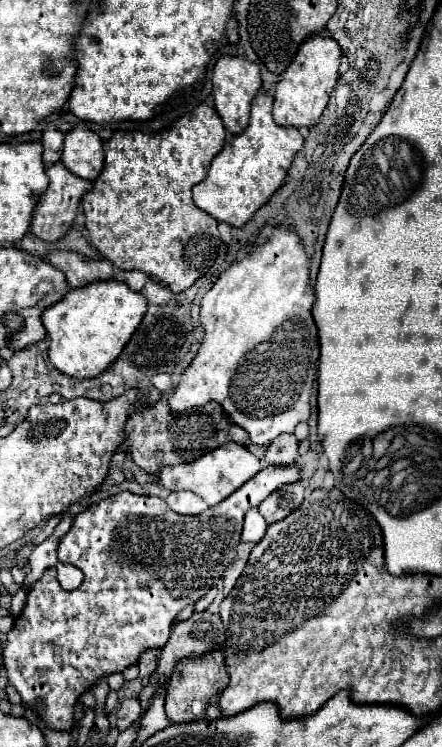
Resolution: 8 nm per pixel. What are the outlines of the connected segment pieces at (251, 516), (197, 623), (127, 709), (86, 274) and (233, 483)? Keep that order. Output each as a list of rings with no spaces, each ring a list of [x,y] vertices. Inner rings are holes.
[[[250,508],[244,518],[244,528],[242,528],[242,542],[260,542],[266,534],[266,520],[258,512],[258,508]]]
[[[194,612],[188,620],[176,622],[172,626],[172,634],[158,656],[156,676],[170,676],[172,666],[182,658],[196,658],[206,650],[220,648],[220,640],[224,638],[222,620],[218,614],[210,612]]]
[[[124,698],[118,706],[118,720],[116,720],[116,726],[120,730],[126,730],[130,728],[142,714],[142,706],[138,702],[138,698]]]
[[[52,250],[48,252],[46,260],[66,274],[70,288],[80,288],[94,280],[110,280],[114,276],[108,260],[94,260],[70,250]]]
[[[230,442],[226,446],[214,448],[206,454],[202,454],[202,458],[196,458],[194,462],[162,466],[156,474],[156,478],[166,490],[190,490],[190,492],[202,496],[208,506],[214,506],[222,500],[226,500],[234,490],[238,490],[244,482],[248,482],[260,470],[262,470],[260,458],[256,458],[246,446]]]

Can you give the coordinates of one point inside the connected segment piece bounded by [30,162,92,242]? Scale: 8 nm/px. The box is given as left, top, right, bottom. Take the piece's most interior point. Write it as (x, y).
(56, 209)

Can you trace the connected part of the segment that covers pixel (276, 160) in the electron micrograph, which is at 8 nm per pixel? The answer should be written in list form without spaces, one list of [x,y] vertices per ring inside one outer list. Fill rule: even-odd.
[[[268,92],[254,96],[246,130],[228,138],[222,152],[214,156],[206,178],[192,188],[196,206],[230,226],[246,224],[250,216],[268,202],[270,194],[284,182],[294,154],[304,144],[296,128],[282,128],[272,120],[272,104],[274,96]]]

